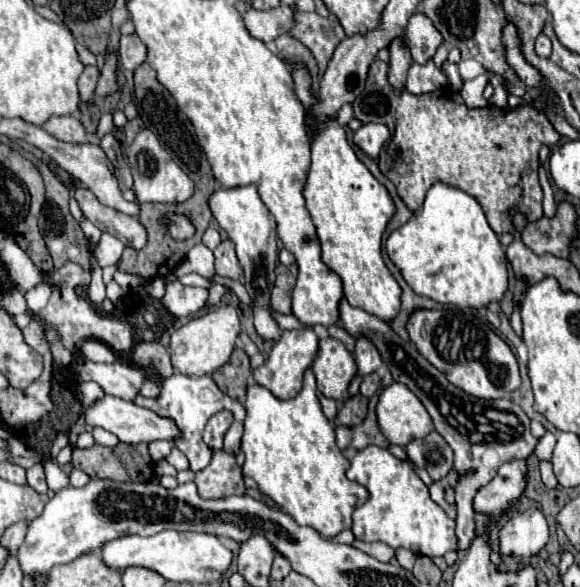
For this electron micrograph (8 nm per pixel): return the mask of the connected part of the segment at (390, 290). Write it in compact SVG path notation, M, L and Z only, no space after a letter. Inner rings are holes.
M289 63L293 77L293 91L303 103L307 117L311 119L313 139L311 139L311 165L307 171L307 181L303 187L303 197L307 211L311 213L313 225L321 243L323 263L335 271L343 281L343 295L351 307L359 307L383 321L389 321L399 311L401 289L395 277L387 271L381 241L389 219L395 215L395 205L387 189L371 175L371 171L359 161L353 147L347 143L345 129L335 117L327 121L317 121L313 115L313 105L317 105L317 95L311 89L311 73L303 63Z

